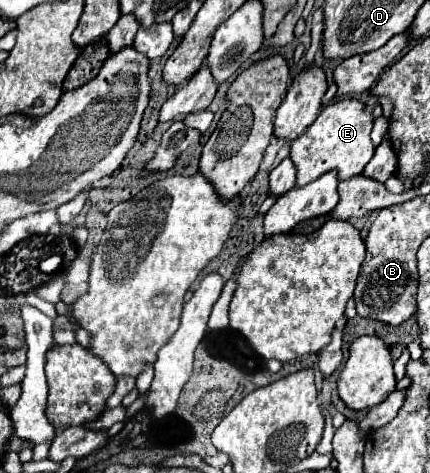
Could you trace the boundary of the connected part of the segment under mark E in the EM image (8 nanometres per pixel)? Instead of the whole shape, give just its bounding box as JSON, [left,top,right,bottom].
[290,99,374,185]

